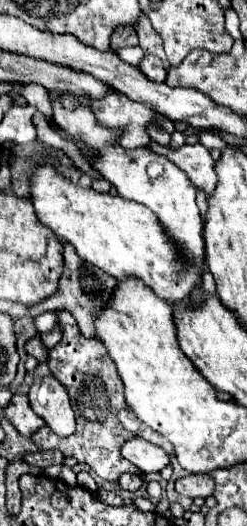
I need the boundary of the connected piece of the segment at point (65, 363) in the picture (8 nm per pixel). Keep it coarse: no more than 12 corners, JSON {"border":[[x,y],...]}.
{"border":[[59,313],[51,373],[71,395],[77,431],[35,437],[101,479],[143,471],[121,457],[123,381],[99,339]]}

